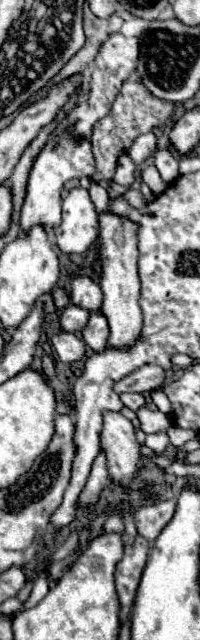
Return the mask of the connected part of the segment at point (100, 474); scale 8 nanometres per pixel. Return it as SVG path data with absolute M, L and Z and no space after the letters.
M101 450L99 456L93 460L93 468L89 472L89 478L79 494L77 506L79 510L89 510L91 506L95 506L99 502L99 496L103 492L103 488L107 486L109 474L107 474L107 462L105 462L105 452Z

